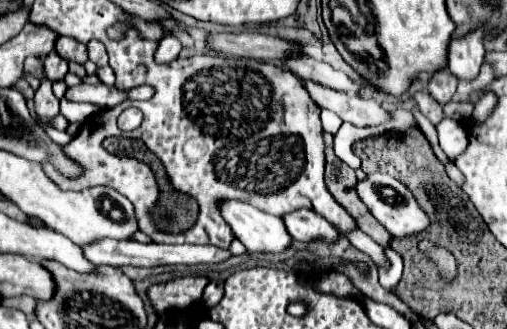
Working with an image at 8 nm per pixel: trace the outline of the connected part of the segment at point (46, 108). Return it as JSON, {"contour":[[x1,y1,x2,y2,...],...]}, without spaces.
{"contour":[[41,81,41,87,35,91,33,103,35,103,35,113,41,119,53,119,59,115,59,101,55,101,55,95,51,91,51,81]]}

